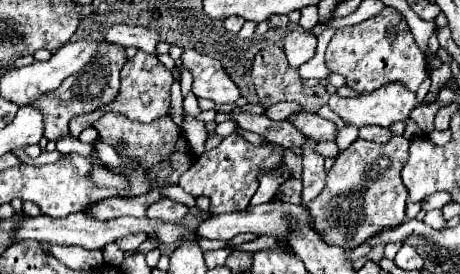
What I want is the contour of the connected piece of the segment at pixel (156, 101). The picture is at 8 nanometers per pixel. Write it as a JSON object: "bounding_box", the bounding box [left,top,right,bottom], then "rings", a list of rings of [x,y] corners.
{"bounding_box":[68,51,174,135],"rings":[[[138,51],[136,57],[126,61],[122,67],[120,91],[118,91],[116,99],[112,103],[108,103],[108,107],[100,107],[100,111],[92,111],[92,115],[80,115],[80,119],[72,119],[68,129],[72,135],[80,135],[86,127],[90,127],[96,119],[100,119],[108,111],[122,113],[134,121],[140,121],[140,123],[152,123],[154,119],[158,119],[170,111],[170,87],[172,87],[172,83],[174,83],[172,73],[158,61],[156,55]]]}

